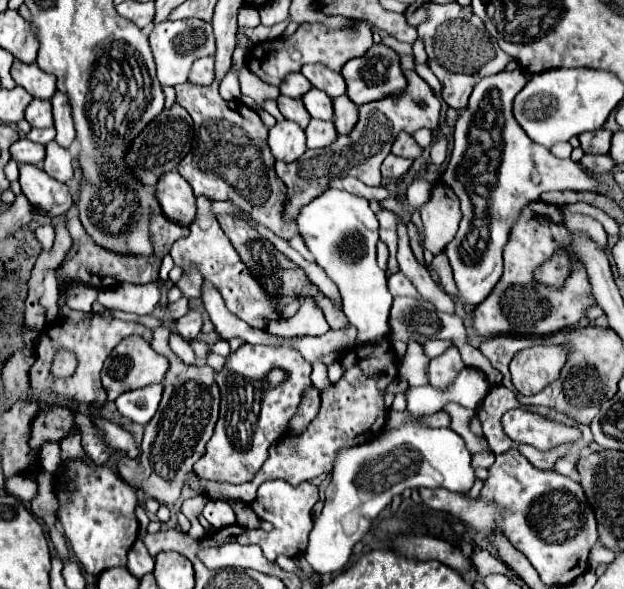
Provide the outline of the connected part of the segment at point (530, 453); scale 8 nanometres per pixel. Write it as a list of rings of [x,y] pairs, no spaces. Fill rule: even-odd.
[[[576,423],[576,427],[582,431],[582,439],[576,441],[574,445],[562,445],[562,447],[556,447],[556,449],[552,449],[552,451],[548,451],[548,453],[546,453],[546,451],[538,451],[538,449],[528,447],[528,445],[516,445],[516,447],[518,447],[518,451],[520,451],[536,469],[540,469],[540,471],[550,471],[550,469],[554,469],[554,463],[556,463],[560,457],[566,457],[566,455],[576,455],[576,457],[580,457],[580,451],[592,443],[594,437],[592,437],[590,427],[588,427],[588,425],[578,425],[578,423]]]

